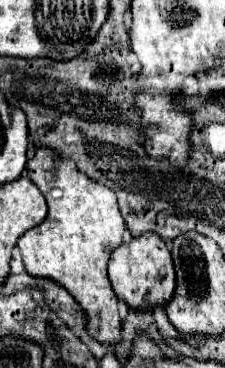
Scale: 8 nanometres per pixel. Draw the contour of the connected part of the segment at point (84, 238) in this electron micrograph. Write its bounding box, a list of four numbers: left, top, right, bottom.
[18,148,126,344]

